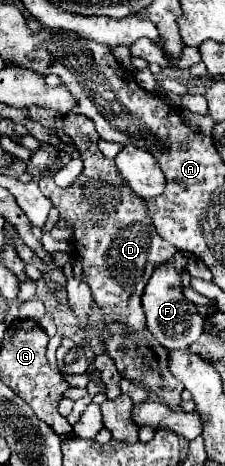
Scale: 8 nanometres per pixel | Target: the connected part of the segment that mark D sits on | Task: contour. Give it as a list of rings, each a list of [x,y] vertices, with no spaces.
[[[74,113],[62,119],[62,131],[74,139],[84,169],[70,187],[60,189],[50,179],[42,179],[38,185],[60,211],[60,217],[72,223],[72,253],[80,259],[82,279],[88,283],[94,303],[102,309],[102,323],[122,323],[128,333],[142,333],[146,331],[146,317],[142,311],[144,285],[154,267],[166,263],[176,249],[154,229],[146,201],[134,195],[134,191],[128,191],[126,185],[122,189],[122,177],[114,159],[106,159],[98,149],[100,135],[96,133],[94,123],[88,117]]]

